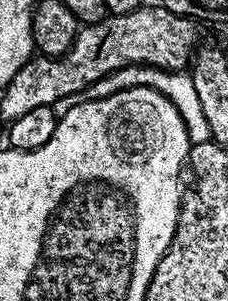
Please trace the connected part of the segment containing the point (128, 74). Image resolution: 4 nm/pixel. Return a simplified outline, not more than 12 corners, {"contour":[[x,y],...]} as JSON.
{"contour":[[129,65],[51,105],[74,106],[134,86],[160,91],[181,113],[191,144],[211,140],[187,72]]}

